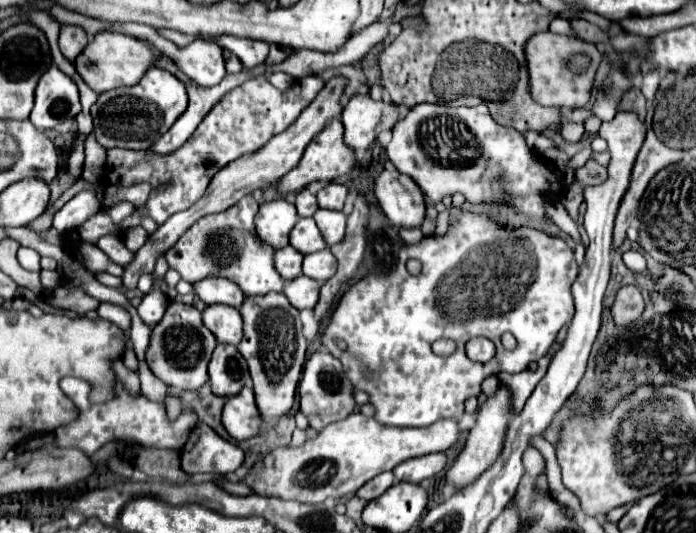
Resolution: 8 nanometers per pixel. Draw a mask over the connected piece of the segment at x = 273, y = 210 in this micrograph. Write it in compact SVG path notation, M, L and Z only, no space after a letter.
M279 198L273 202L261 204L257 216L255 216L255 230L257 236L273 246L275 250L285 248L289 244L289 232L293 230L293 224L297 222L297 210L291 202Z

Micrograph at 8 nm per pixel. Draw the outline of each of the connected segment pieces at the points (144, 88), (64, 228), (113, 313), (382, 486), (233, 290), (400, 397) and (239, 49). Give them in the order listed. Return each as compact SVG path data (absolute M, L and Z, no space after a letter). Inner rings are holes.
M153 66L135 86L99 94L97 102L91 106L91 116L95 124L93 132L103 148L147 150L173 126L173 122L185 112L185 108L187 90L183 82L171 72Z
M85 190L81 194L77 194L75 198L71 198L57 214L53 220L53 228L61 234L75 230L77 226L81 226L87 218L91 218L93 214L97 214L101 210L99 200L95 198L93 192Z
M99 306L97 314L99 314L99 318L117 324L121 330L129 330L129 326L131 326L131 316L121 306Z
M383 472L383 474L375 476L373 480L365 482L365 484L357 490L357 496L363 498L363 500L367 500L367 502L369 502L369 500L375 500L375 498L379 498L393 482L395 482L393 472Z
M205 278L193 282L193 290L205 304L229 304L239 308L243 302L241 288L225 278Z
M461 212L459 218L455 218L455 220L451 222L449 230L447 230L443 236L435 236L435 238L433 238L433 236L425 236L425 238L423 238L419 244L415 244L415 246L405 244L405 246L399 250L399 262L397 262L397 266L395 266L393 272L389 272L389 274L371 272L371 274L367 274L365 278L361 278L359 282L355 282L353 286L349 286L347 292L341 296L337 308L333 310L331 320L329 320L327 328L323 330L321 342L325 344L325 348L327 348L335 358L341 360L341 364L343 364L343 368L345 368L345 376L349 376L353 388L355 388L355 390L363 390L363 392L369 394L369 404L375 408L375 414L373 414L373 416L375 416L377 422L387 424L387 426L429 426L429 424L433 424L433 422L437 422L437 420L441 420L441 418L455 418L455 420L461 420L461 416L463 416L463 412L465 412L465 400L471 398L471 396L477 398L477 396L481 394L481 382L483 382L485 378L495 376L495 374L499 374L499 372L509 372L509 374L521 372L521 370L527 368L529 362L533 362L533 360L537 362L541 356L547 354L547 350L549 350L551 344L555 342L557 332L559 332L567 322L571 322L571 318L573 318L575 308L573 308L571 286L573 286L573 280L577 278L577 272L579 272L579 266L577 266L577 262L575 262L575 258L573 258L573 250L565 244L565 240L547 236L547 234L543 234L543 232L539 232L539 230L533 230L533 228L515 228L515 230L509 230L509 228L499 226L499 224L497 224L495 220L491 220L487 214ZM409 258L417 258L417 260L423 264L423 270L421 270L419 276L411 276L411 274L405 270L405 262L407 262ZM505 332L511 332L511 334L517 338L519 346L517 346L515 350L505 350L505 348L503 348L501 336L503 336ZM475 336L485 336L485 338L489 338L489 340L497 346L497 354L495 354L489 362L485 362L485 364L471 362L471 360L467 358L467 354L465 354L465 344L467 344L471 338L475 338ZM335 338L343 338L343 340L347 342L347 350L337 348ZM439 338L451 338L451 340L455 340L455 342L457 342L457 352L451 354L451 356L447 356L447 358L435 356L433 350L431 350L431 344L433 344L435 340L439 340ZM367 368L373 372L373 378L371 378L371 380L365 380L365 378L363 378L363 372L365 372Z
M221 36L215 38L217 44L237 54L237 58L243 62L245 68L253 68L257 64L263 64L269 54L269 44L261 40L249 40L249 38L235 38L235 36Z

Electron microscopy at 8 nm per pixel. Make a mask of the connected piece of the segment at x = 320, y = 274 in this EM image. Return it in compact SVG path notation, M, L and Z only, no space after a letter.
M325 248L325 252L313 252L303 258L303 274L313 280L319 282L329 280L335 270L337 270L337 260L329 252L329 248Z

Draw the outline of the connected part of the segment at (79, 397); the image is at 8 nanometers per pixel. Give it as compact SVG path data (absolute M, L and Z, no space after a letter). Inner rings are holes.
M71 376L63 378L61 390L77 404L79 418L65 426L59 426L55 430L57 446L61 446L61 448L73 446L73 448L83 450L89 456L93 456L103 444L107 444L111 440L131 440L139 446L149 446L149 448L181 448L187 442L191 426L195 426L195 422L197 422L197 416L191 412L181 414L175 422L171 422L167 418L163 404L149 402L145 396L133 398L127 390L123 390L121 382L117 382L117 388L115 388L117 398L103 402L103 404L95 404L95 402L91 404L91 400L89 400L91 386L81 378L71 378Z

